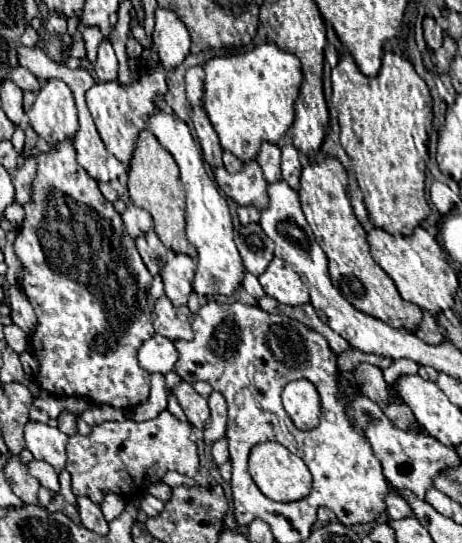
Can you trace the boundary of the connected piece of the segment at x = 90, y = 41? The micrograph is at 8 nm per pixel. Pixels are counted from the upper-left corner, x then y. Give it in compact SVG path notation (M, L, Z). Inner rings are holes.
M85 27L81 35L83 35L83 41L85 41L87 59L93 63L95 57L97 57L97 47L99 47L99 43L101 43L105 37L101 35L101 31L99 31L97 27Z

